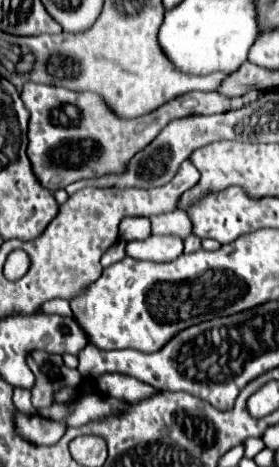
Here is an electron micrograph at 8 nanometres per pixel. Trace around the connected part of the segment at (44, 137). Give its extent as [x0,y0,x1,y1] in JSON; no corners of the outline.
[21,82,257,190]

